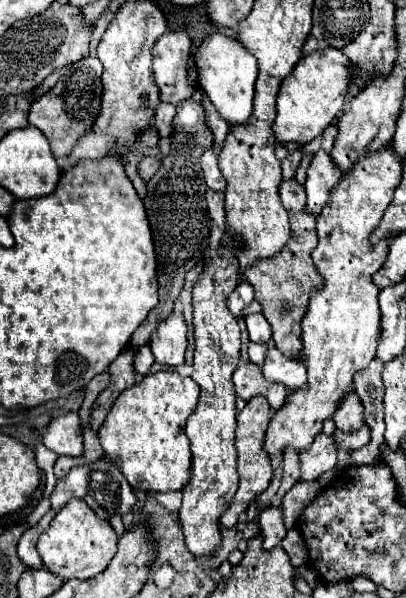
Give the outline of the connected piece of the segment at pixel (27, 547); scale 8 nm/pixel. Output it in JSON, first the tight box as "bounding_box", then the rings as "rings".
{"bounding_box":[18,509,56,569],"rings":[[[50,509],[32,529],[28,529],[28,531],[22,535],[22,539],[20,539],[20,543],[18,543],[18,555],[20,555],[20,559],[22,559],[30,569],[42,567],[42,559],[40,559],[40,555],[38,555],[38,551],[36,551],[36,541],[38,541],[38,537],[42,535],[42,531],[50,525],[50,521],[54,519],[54,515],[56,515],[56,511]]]}

